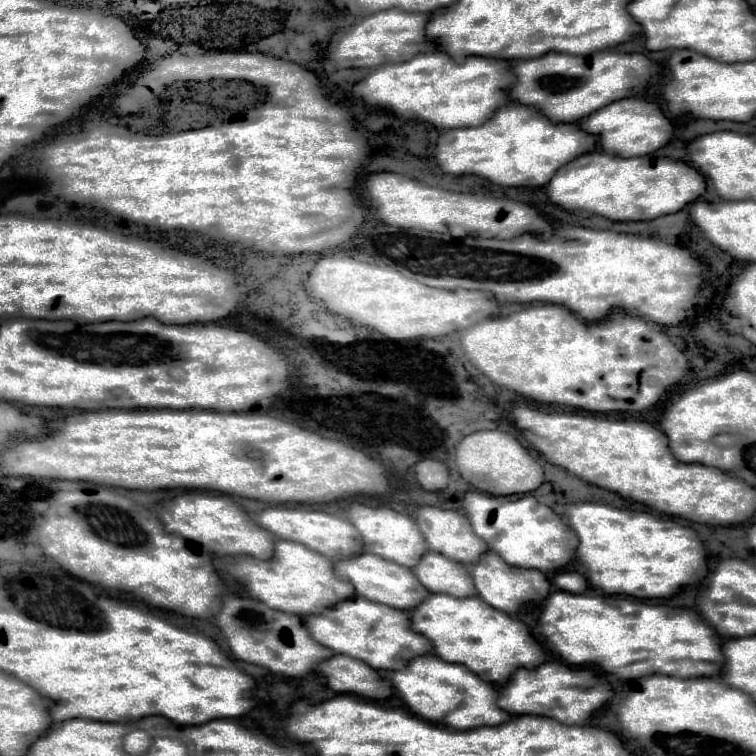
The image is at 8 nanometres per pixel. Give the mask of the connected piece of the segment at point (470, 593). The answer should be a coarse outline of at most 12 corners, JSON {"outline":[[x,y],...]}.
{"outline":[[428,551],[412,569],[430,593],[474,597],[466,565]]}

